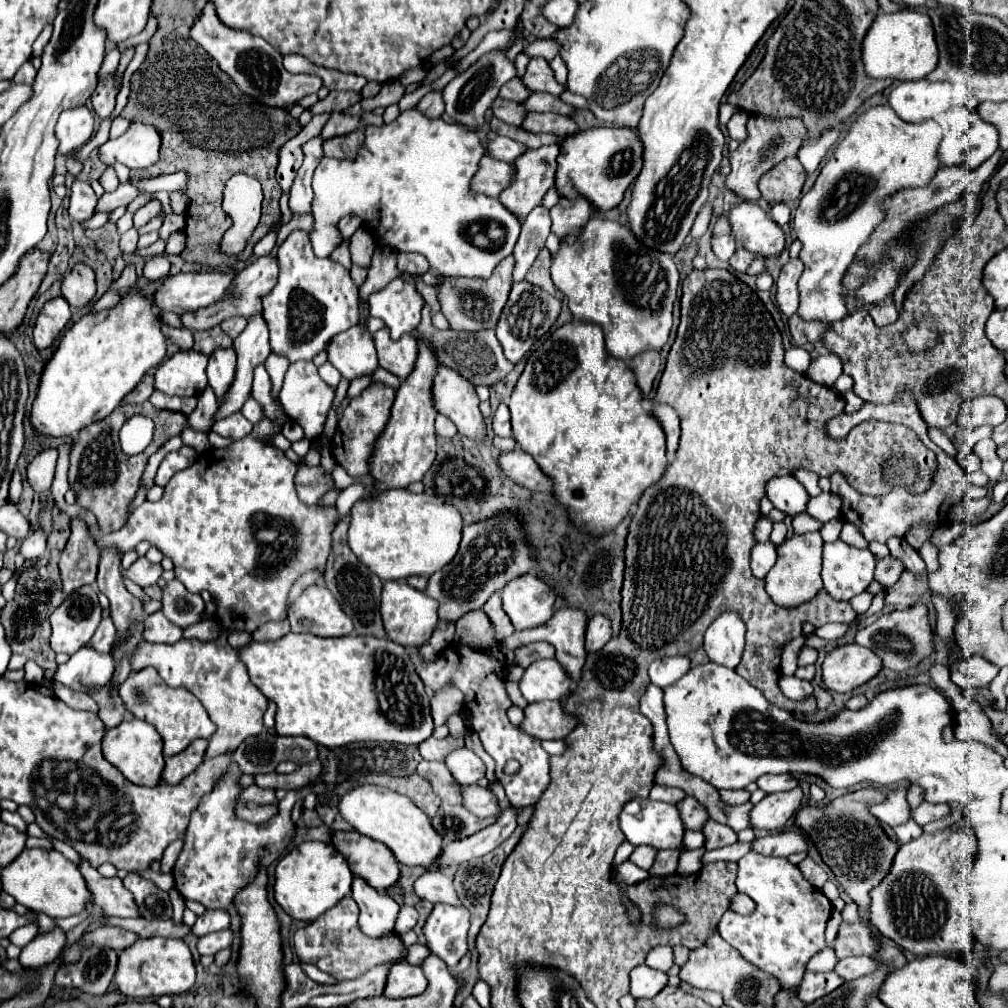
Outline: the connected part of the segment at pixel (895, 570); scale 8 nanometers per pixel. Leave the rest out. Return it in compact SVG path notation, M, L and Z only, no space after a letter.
M887 555L887 557L883 557L883 559L877 561L877 567L875 567L875 579L881 581L883 587L893 585L893 583L899 579L899 575L903 573L903 569L905 569L905 567L903 567L903 563L901 563L899 559Z

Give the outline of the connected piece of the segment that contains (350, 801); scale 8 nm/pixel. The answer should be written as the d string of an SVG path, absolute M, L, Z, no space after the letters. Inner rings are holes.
M361 785L341 797L339 811L343 819L353 825L355 831L385 843L403 865L427 869L439 859L443 851L443 837L435 833L431 819L409 797L395 793L387 787Z

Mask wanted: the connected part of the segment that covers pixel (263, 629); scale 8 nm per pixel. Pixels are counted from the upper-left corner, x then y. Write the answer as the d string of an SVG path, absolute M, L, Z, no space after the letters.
M271 621L271 623L265 623L261 625L255 633L253 633L253 639L255 641L269 641L269 639L277 639L277 637L283 637L289 633L289 623L287 621Z

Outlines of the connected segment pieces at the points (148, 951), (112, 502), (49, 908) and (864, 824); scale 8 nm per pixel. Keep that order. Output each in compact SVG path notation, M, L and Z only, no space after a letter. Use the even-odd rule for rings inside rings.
M171 937L137 939L135 945L119 953L115 981L123 995L129 995L135 999L157 999L161 995L179 995L193 987L195 963L183 939L171 939Z
M145 401L143 405L119 405L119 409L115 409L115 413L111 413L111 417L105 417L103 421L95 421L95 425L89 425L87 429L79 431L79 437L71 451L69 487L77 495L77 505L95 513L103 533L117 531L127 523L127 507L139 489L139 481L141 481L143 469L147 465L147 459L169 437L175 437L179 431L183 431L185 425L187 425L187 421L185 421L183 413L155 409L149 401ZM133 415L145 415L145 417L153 419L155 433L153 433L151 445L143 453L125 455L119 445L119 429Z
M25 849L11 865L3 869L3 889L15 897L17 903L25 905L29 911L39 911L51 919L71 917L85 911L91 901L91 891L83 879L79 867L63 857L59 851L51 849Z
M869 787L869 789L845 793L843 797L831 801L831 805L827 807L803 805L795 815L795 823L803 829L809 841L819 849L823 861L837 875L837 881L843 887L843 891L859 905L859 913L863 921L869 919L869 891L875 885L879 885L879 881L889 873L893 857L899 849L899 845L883 833L877 819L869 813L869 805L881 803L883 799L885 793Z

